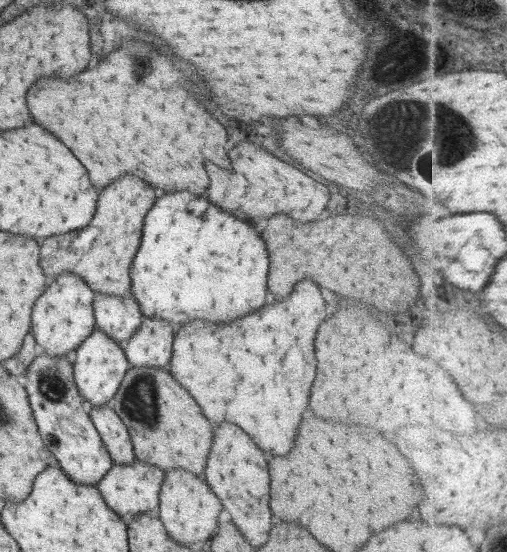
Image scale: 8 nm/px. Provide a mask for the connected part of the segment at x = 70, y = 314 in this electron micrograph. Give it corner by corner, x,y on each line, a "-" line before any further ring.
62,275
46,287
32,313
32,335
36,343
52,357
73,357
74,351
95,330
94,292
79,275

